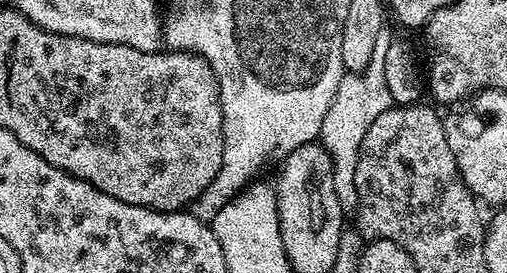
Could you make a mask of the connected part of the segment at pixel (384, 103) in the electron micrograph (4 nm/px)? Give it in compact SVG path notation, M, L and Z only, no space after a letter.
M386 32L377 35L377 47L373 47L371 61L361 73L347 73L337 87L337 95L333 95L333 103L329 103L329 111L325 111L325 119L321 123L318 140L323 150L331 156L333 179L339 201L348 206L347 197L351 197L351 185L355 176L351 173L351 161L359 162L359 149L363 145L365 135L377 119L377 115L392 108L391 92L385 83L385 55L392 43L392 38Z

